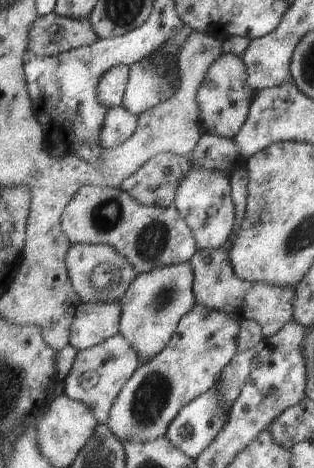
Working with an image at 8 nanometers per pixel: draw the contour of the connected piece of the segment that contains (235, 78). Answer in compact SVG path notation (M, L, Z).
M224 54L208 71L208 79L204 79L202 89L198 93L198 105L204 121L205 134L215 134L234 140L234 137L246 125L249 118L255 91L250 89L246 73L246 65L239 56Z

